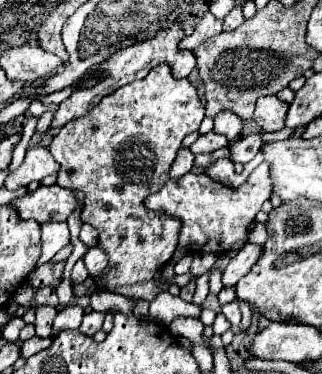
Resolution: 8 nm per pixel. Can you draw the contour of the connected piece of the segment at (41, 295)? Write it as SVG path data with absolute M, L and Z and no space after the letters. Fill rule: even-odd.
M44 286L36 292L36 302L38 304L52 304L52 306L58 306L58 296L56 296L56 290L50 288L50 286Z

